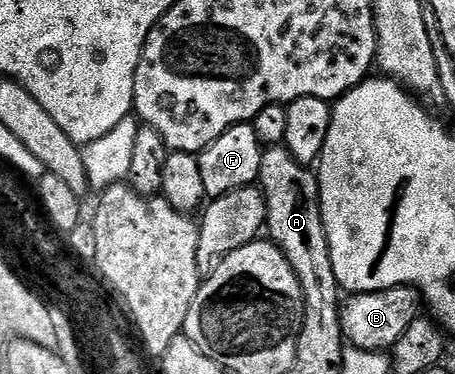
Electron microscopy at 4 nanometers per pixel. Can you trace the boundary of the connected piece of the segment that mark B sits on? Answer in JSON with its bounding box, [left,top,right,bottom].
[340,286,422,352]

